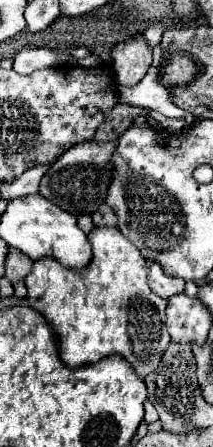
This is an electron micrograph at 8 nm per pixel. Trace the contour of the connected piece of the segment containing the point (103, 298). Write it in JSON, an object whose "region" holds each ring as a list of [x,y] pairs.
{"region":[[[95,227],[87,235],[93,257],[83,273],[71,271],[69,267],[61,265],[53,257],[43,257],[35,261],[33,271],[25,279],[27,283],[27,305],[37,309],[47,317],[47,321],[53,325],[57,341],[59,341],[59,357],[69,367],[89,365],[97,363],[103,357],[109,355],[121,355],[125,357],[139,377],[145,377],[147,373],[155,371],[171,337],[165,329],[165,309],[167,301],[155,295],[147,285],[147,261],[141,257],[137,247],[129,243],[117,229],[109,227]]]}

